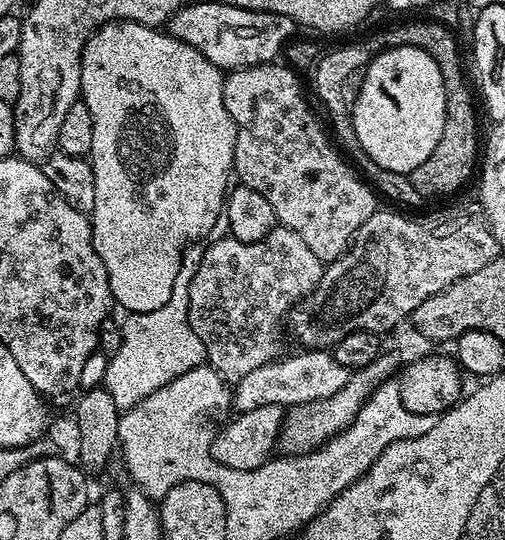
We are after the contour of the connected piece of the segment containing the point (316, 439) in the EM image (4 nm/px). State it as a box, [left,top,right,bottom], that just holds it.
[280,349,402,451]

